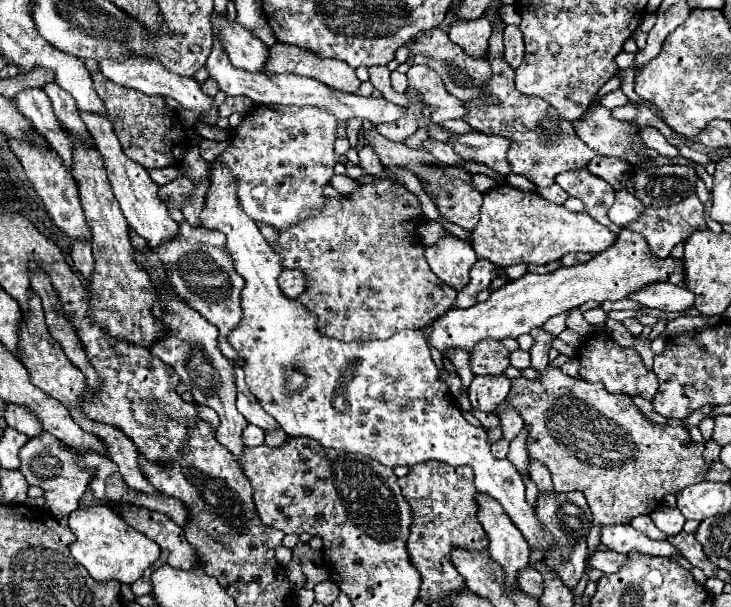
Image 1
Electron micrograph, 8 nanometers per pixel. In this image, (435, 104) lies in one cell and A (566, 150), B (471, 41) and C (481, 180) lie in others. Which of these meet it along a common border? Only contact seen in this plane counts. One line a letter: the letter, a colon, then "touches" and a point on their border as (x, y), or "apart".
A: touches (467, 110)
B: apart
C: apart

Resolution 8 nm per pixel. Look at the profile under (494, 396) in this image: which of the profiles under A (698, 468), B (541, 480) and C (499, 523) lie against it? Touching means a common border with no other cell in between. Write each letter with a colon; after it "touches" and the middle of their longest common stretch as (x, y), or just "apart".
A: touches (505, 398)
B: apart
C: apart

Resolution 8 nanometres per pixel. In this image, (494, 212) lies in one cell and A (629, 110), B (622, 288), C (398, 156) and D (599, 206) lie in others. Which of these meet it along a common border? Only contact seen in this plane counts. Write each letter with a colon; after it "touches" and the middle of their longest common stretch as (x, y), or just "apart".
A: apart
B: touches (608, 247)
C: touches (479, 212)
D: touches (600, 223)

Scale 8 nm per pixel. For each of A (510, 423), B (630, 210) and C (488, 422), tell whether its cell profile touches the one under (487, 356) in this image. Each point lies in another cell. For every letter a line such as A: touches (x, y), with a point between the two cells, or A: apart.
A: apart
B: apart
C: apart

